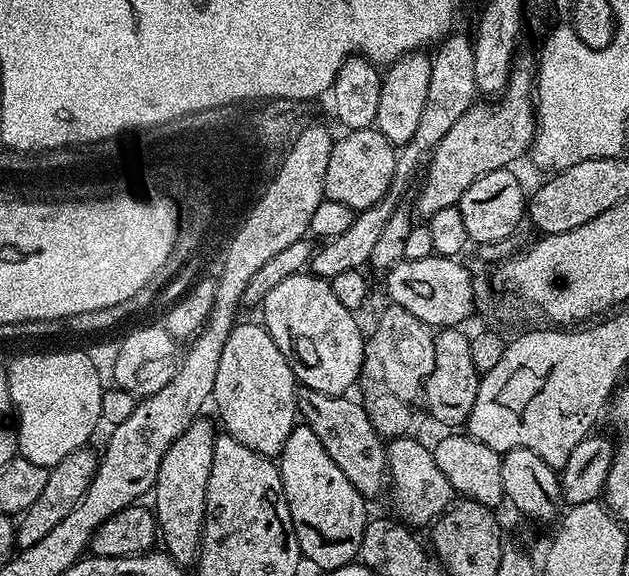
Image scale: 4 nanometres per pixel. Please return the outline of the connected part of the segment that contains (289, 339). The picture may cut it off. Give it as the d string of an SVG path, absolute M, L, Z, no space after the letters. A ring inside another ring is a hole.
M301 272L287 276L280 284L268 292L262 303L264 319L262 325L269 336L278 344L282 356L292 365L292 371L300 386L314 388L314 392L322 392L333 396L344 396L348 390L357 385L360 369L363 368L365 331L360 331L356 323L357 315L353 311L342 308L338 296L334 296L329 279L316 277L311 272Z

